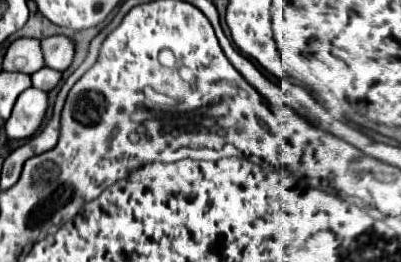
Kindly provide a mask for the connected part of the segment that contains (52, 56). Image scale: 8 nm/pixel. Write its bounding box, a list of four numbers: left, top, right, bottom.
[42,36,74,72]

